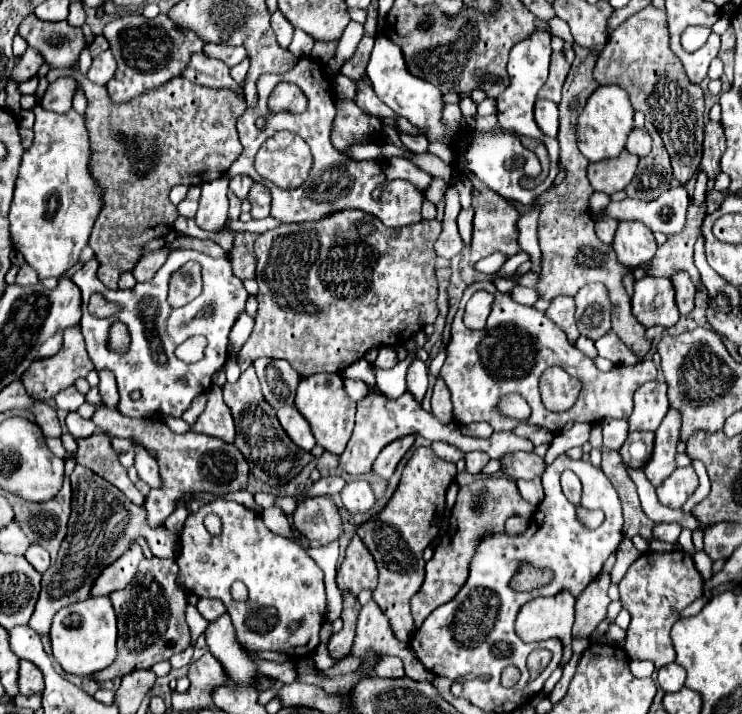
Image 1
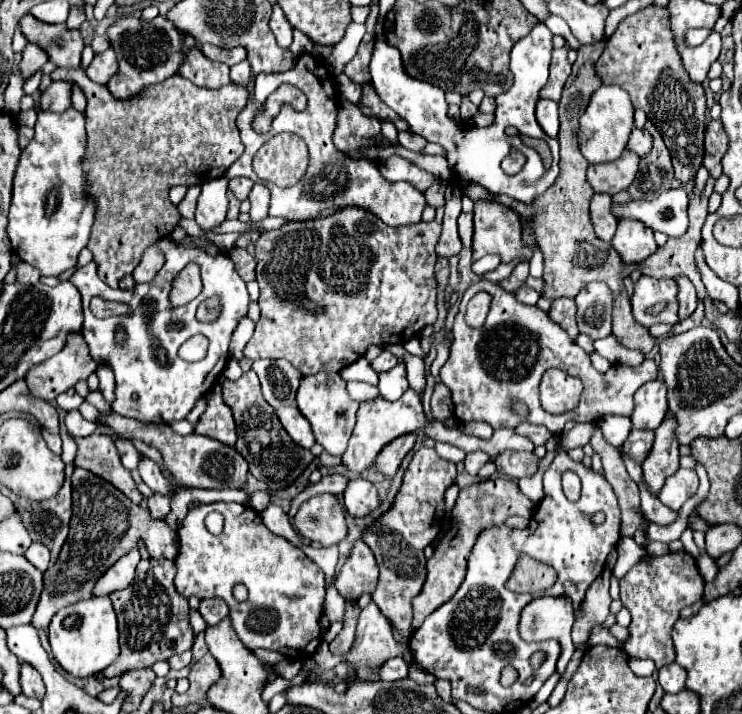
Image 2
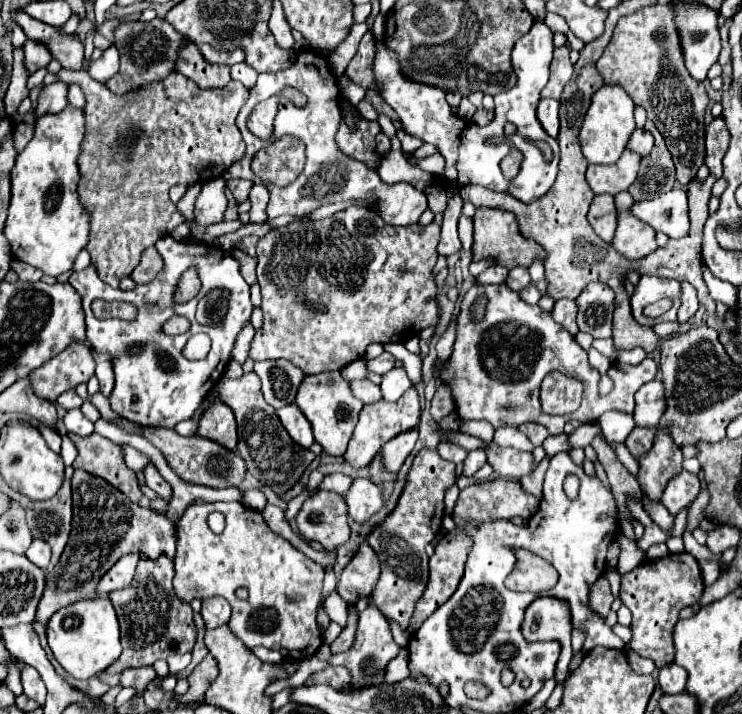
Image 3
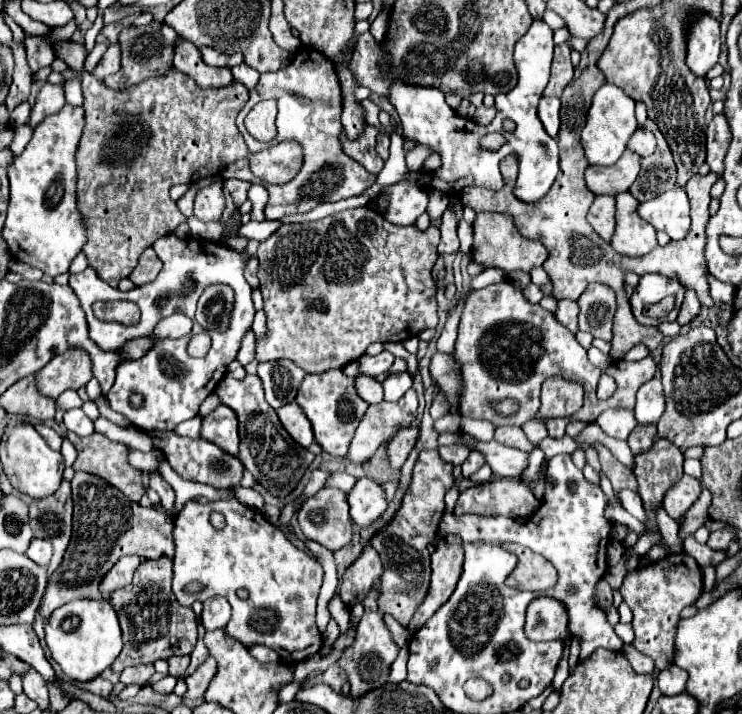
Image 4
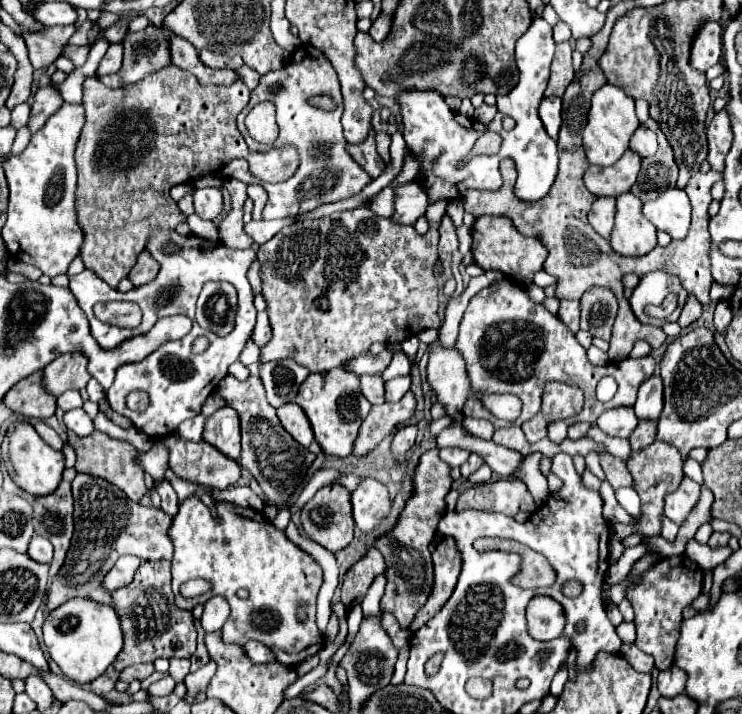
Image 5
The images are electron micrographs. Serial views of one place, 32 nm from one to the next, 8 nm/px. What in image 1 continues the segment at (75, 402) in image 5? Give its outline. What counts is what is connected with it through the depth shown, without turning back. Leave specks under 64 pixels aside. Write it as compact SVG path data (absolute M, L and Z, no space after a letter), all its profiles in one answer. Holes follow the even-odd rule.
M74 386L66 388L64 392L60 392L54 400L56 400L56 406L58 406L60 410L66 410L66 412L78 410L78 406L86 402L86 398L84 398L84 396L82 396Z

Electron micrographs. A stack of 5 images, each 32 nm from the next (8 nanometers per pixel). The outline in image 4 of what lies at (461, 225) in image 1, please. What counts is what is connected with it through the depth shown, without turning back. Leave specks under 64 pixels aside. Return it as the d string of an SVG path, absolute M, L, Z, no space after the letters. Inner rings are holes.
M460 220L458 224L458 238L460 238L460 252L468 254L472 248L472 226L466 224L466 220Z

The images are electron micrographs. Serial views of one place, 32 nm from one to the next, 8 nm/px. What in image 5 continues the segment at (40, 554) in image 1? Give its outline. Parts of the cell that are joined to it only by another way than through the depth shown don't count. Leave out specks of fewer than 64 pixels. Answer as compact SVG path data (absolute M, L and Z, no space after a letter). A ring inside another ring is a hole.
M34 536L34 538L30 540L30 546L28 546L28 556L34 558L36 562L48 564L48 562L52 560L50 540L48 540L48 538L42 538L42 536Z

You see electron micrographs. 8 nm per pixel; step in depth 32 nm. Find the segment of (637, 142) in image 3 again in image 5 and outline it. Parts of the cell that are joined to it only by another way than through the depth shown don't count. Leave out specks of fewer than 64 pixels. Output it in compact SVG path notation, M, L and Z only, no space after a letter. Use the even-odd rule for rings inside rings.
M640 126L640 128L634 132L632 140L630 140L630 150L636 152L636 154L640 154L642 158L646 158L646 156L654 154L656 148L658 148L656 134L654 134L652 130L648 130L646 126Z

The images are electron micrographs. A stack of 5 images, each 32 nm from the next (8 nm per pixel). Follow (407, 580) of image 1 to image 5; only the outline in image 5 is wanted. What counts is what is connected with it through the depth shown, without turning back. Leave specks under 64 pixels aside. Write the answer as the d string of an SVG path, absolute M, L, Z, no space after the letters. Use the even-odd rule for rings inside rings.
M438 448L424 452L420 456L414 476L416 492L410 496L396 528L376 542L376 548L382 552L386 560L386 578L388 578L380 606L382 610L392 612L404 630L410 628L414 614L426 604L426 598L430 596L430 590L434 586L434 568L428 546L436 534L442 514L446 512L444 496L448 494L450 486L452 486L450 466L438 458Z

